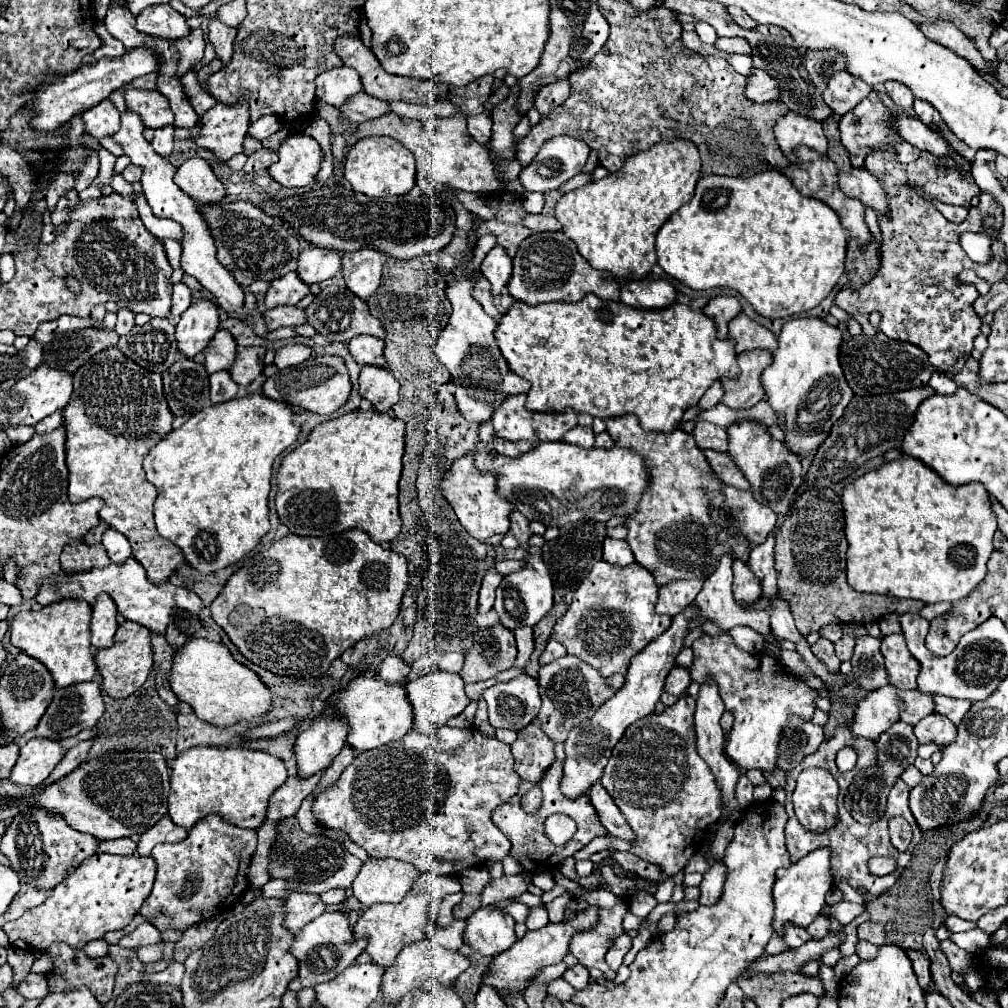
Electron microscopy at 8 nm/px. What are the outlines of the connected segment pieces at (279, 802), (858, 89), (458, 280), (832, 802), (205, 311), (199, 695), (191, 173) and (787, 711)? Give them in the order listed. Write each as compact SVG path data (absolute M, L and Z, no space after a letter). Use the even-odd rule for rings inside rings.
M319 771L317 775L311 775L311 777L301 777L301 775L293 775L287 779L285 785L281 785L273 797L271 797L271 803L269 803L269 809L267 809L267 819L273 819L273 821L281 821L289 815L295 815L301 801L317 787L317 783L321 781L321 775L323 771Z
M837 71L837 75L829 79L823 99L833 109L835 115L845 115L857 103L861 103L869 93L871 93L871 87L867 83L863 83L861 79L855 79L847 71Z
M475 245L461 257L461 261L451 273L451 281L445 287L447 299L453 305L453 313L447 327L441 331L437 339L435 353L439 361L449 369L451 381L457 385L457 393L455 393L457 407L463 413L463 417L475 423L483 423L491 417L491 413L499 407L499 403L503 403L507 395L527 393L531 383L509 369L505 357L499 351L497 339L493 335L497 329L497 321L485 315L483 307L473 297L473 287L477 279L483 277L479 269L477 271L471 269L473 249Z
M805 769L797 777L795 813L801 825L811 831L823 831L837 821L839 787L833 775L825 769Z
M209 299L193 301L177 323L179 351L187 357L199 355L219 329L219 307Z
M195 637L175 653L169 683L173 693L189 703L201 721L213 727L225 729L241 721L253 723L273 711L273 693L261 677L253 669L235 661L225 645L209 639Z
M187 159L175 173L175 183L197 203L217 203L225 197L223 183L203 159Z
M729 633L719 637L703 635L693 643L693 653L693 681L699 685L713 681L719 687L725 709L735 717L733 729L727 737L725 755L729 755L729 759L741 769L773 769L779 757L779 741L783 739L785 727L789 727L793 717L811 721L817 709L815 701L819 699L819 691L809 687L807 681L785 671L777 657L769 653L745 653L735 645Z

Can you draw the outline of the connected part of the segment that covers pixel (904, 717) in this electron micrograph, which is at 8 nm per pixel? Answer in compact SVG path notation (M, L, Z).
M919 689L913 691L901 691L901 699L905 699L905 711L901 711L901 721L917 725L925 715L931 715L935 711L933 695L921 693Z

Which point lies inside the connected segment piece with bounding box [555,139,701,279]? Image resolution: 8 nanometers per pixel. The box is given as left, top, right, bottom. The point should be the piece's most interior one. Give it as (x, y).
(613, 221)

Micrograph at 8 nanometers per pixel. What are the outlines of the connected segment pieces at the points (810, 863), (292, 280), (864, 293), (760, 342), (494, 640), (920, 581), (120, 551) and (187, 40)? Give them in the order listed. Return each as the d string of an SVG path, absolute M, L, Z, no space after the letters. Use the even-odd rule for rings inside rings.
M827 847L817 849L797 863L793 863L787 869L777 871L777 881L773 887L773 899L775 899L775 917L773 917L773 929L777 935L781 935L781 927L791 921L799 927L807 927L823 909L825 905L825 893L833 887L833 875L831 875L831 851Z
M295 271L287 273L283 279L271 281L271 287L265 297L267 307L277 305L297 305L309 293L309 285L305 285Z
M893 147L873 149L865 157L865 167L879 179L889 203L889 215L877 215L883 237L881 261L871 281L857 289L843 287L837 291L835 305L851 313L867 337L873 337L877 331L881 331L889 339L913 343L929 355L929 363L933 367L947 371L953 367L957 357L971 353L973 339L981 329L981 319L973 311L973 303L979 297L979 291L975 285L959 283L957 275L963 269L975 269L977 277L995 283L1007 275L1007 263L1005 247L999 239L993 239L995 259L989 265L977 265L965 255L959 243L961 233L981 233L981 221L985 215L995 215L995 227L999 229L1003 225L1003 211L991 195L985 195L983 191L979 193L979 187L973 183L973 175L969 171L959 171L957 163L943 161L951 171L949 175L937 175L935 165L939 161L941 159L937 155L921 151L913 163L901 163L897 161ZM919 191L925 191L935 201L967 207L967 219L961 223L951 223L941 215L933 201L923 199ZM973 195L979 197L977 207L971 207ZM873 311L881 315L879 327L869 323L869 315Z
M743 311L729 323L729 337L737 341L735 345L737 353L751 349L769 349L769 351L777 349L775 335L767 327L747 317Z
M501 623L473 633L471 639L473 643L465 651L465 663L459 671L465 683L491 679L497 673L511 669L515 665L515 637L513 631L503 627Z
M903 457L899 461L889 461L883 463L879 469L865 473L863 477L855 479L853 483L849 483L841 495L843 501L843 511L845 511L845 523L847 523L847 541L849 541L849 549L847 549L847 581L851 583L853 589L857 591L865 591L865 593L881 593L881 595L891 595L897 599L919 599L923 603L939 603L939 601L957 601L965 595L969 595L969 591L973 591L973 587L977 587L977 583L985 577L987 571L987 559L993 551L993 533L997 531L997 517L991 509L991 497L987 493L987 489L983 487L983 483L969 483L969 485L949 485L947 481L943 481L931 467L927 467L925 463L921 463L915 457Z
M107 529L101 543L107 549L113 563L123 563L131 555L131 545L129 545L127 537L115 529Z
M193 29L189 35L177 39L175 47L177 47L179 55L181 55L181 59L177 63L177 75L183 75L191 67L197 67L201 63L201 59L203 59L205 41L203 41L201 29Z

